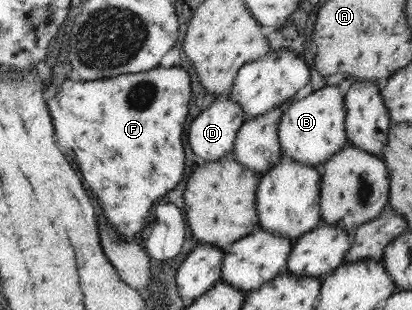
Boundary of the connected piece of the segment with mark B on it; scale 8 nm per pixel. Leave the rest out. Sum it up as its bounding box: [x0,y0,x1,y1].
[277,85,347,167]

